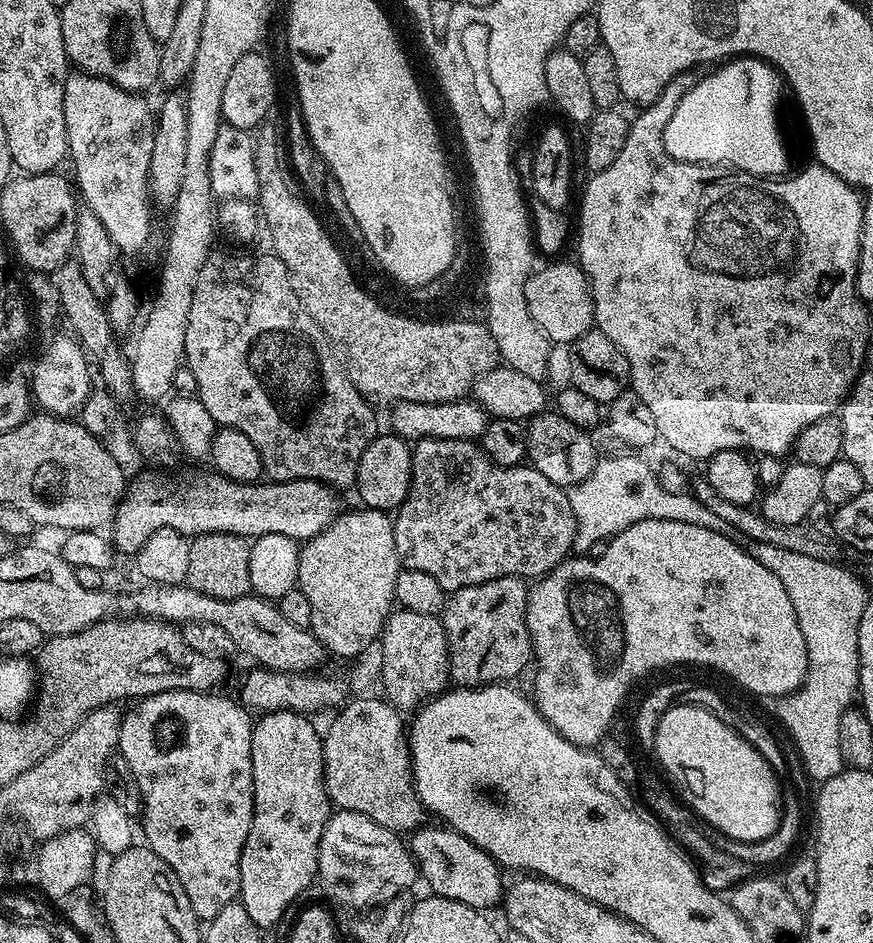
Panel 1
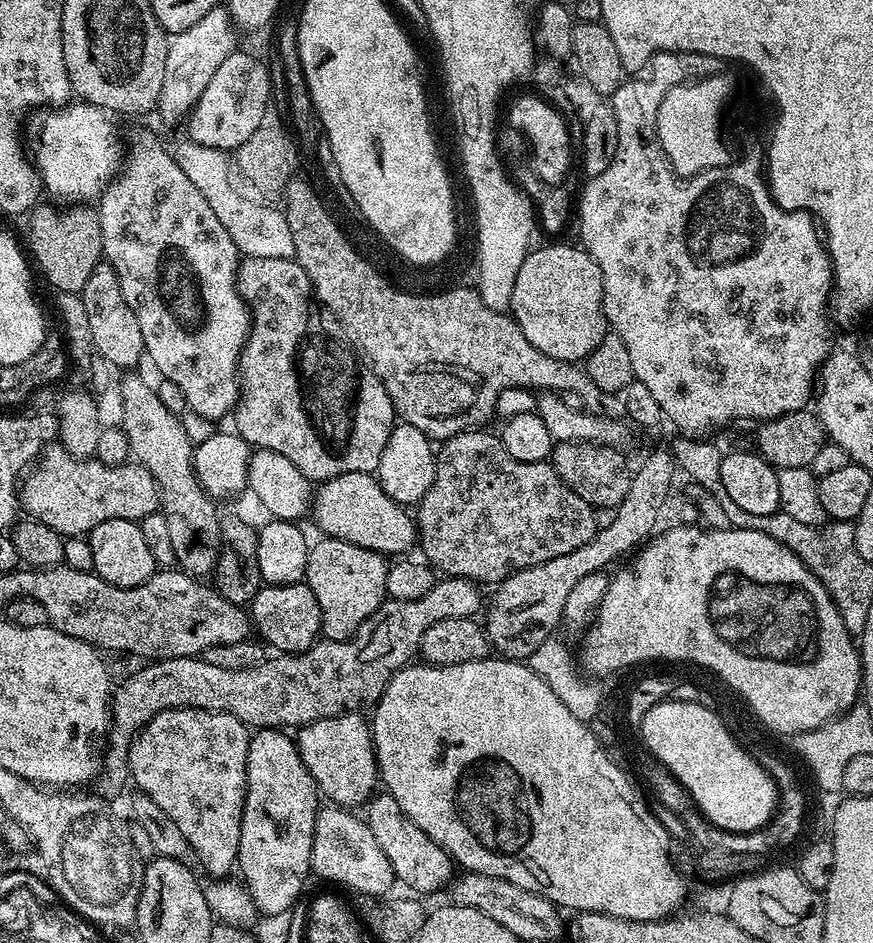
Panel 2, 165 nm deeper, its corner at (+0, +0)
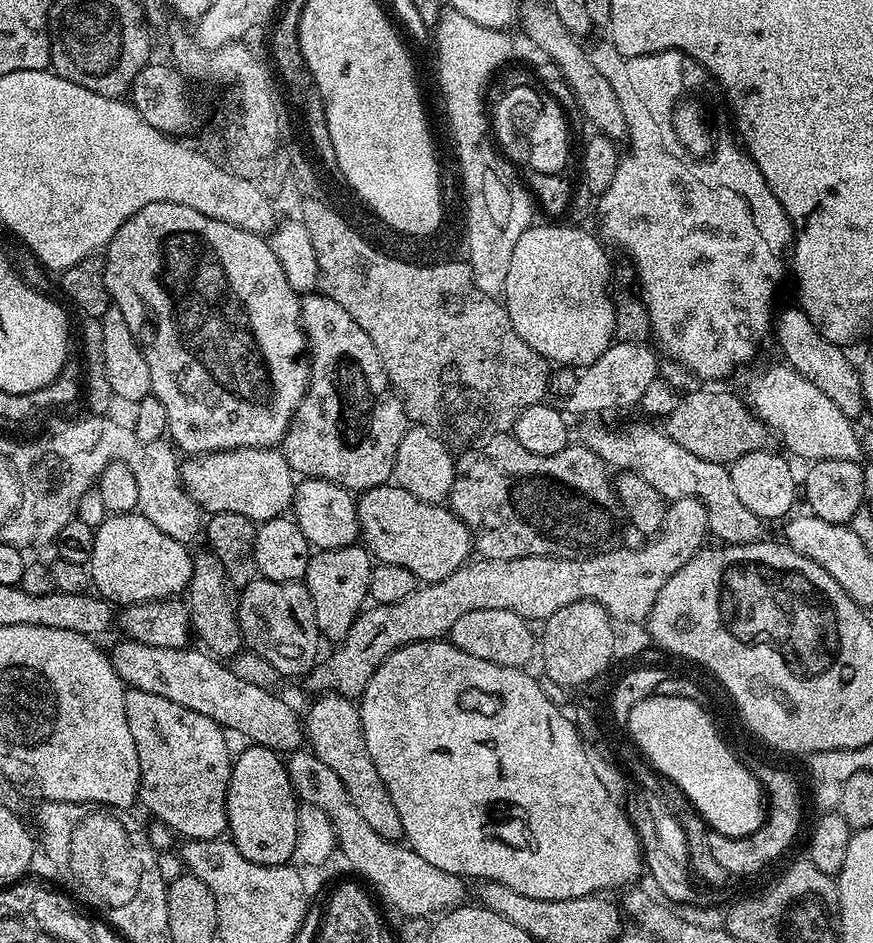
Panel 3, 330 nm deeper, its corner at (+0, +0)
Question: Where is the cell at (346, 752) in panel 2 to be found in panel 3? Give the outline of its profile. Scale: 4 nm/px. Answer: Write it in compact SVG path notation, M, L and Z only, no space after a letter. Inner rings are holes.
M127 638L121 641L110 648L110 659L128 688L146 690L146 694L158 694L158 698L170 698L170 702L178 702L178 706L206 714L206 718L225 730L233 728L248 742L281 754L291 754L305 743L301 713L296 713L275 691L238 678L227 663L207 651L196 646L166 648L146 646Z

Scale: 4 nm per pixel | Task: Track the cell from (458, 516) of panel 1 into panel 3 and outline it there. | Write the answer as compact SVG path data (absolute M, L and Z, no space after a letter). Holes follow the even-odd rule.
M510 434L490 436L487 440L477 443L475 446L468 446L464 452L455 457L456 477L454 486L450 490L447 503L458 519L472 532L472 547L483 559L486 560L509 560L510 558L526 558L527 556L558 556L561 558L575 558L577 556L591 556L594 552L607 549L613 543L612 535L616 532L616 512L618 516L618 501L616 499L616 489L610 469L594 450L590 450L583 442L569 443L567 448L558 450L558 454L530 454Z

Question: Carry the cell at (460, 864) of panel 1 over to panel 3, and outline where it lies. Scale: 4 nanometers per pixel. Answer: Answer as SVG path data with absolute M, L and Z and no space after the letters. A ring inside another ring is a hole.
M320 694L315 699L308 708L308 716L306 712L302 720L310 751L322 758L322 762L326 762L326 766L330 766L338 778L342 778L346 794L350 802L354 802L354 810L366 818L370 830L374 830L374 834L382 834L384 840L399 841L402 833L398 810L390 798L390 790L386 790L374 766L374 758L370 758L370 750L366 750L359 707L347 696Z

